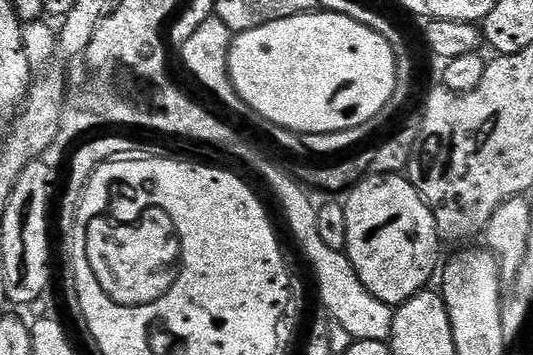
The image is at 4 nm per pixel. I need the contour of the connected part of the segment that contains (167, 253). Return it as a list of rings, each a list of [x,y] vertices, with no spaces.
[[[108,182],[104,206],[84,226],[76,226],[76,231],[84,234],[84,258],[88,258],[88,270],[92,270],[92,282],[100,286],[100,294],[120,314],[164,302],[176,290],[176,282],[184,278],[184,270],[188,270],[184,266],[184,234],[180,234],[172,210],[152,202],[144,190],[128,186],[128,182]]]

